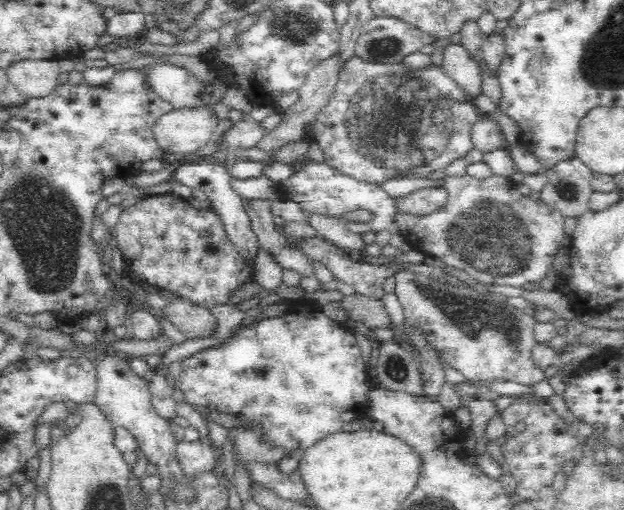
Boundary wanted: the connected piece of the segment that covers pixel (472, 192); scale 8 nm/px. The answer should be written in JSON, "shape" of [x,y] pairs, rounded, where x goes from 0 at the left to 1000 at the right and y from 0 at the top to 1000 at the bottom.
{"shape":[[[790,345],[766,351],[761,347],[712,347],[694,353],[684,347],[636,347],[620,353],[609,369],[627,390],[649,390],[662,376],[704,367],[713,371],[716,396],[699,416],[679,424],[665,424],[651,416],[636,416],[630,431],[630,449],[636,449],[649,473],[683,502],[704,506],[713,522],[726,522],[760,537],[764,545],[790,557],[790,565],[803,559],[837,563],[854,557],[862,563],[864,553],[873,545],[875,535],[885,527],[885,514],[894,492],[902,486],[902,473],[910,459],[904,451],[904,424],[889,408],[877,404],[865,392],[853,392],[848,384],[835,380],[829,363],[817,351]]]}

